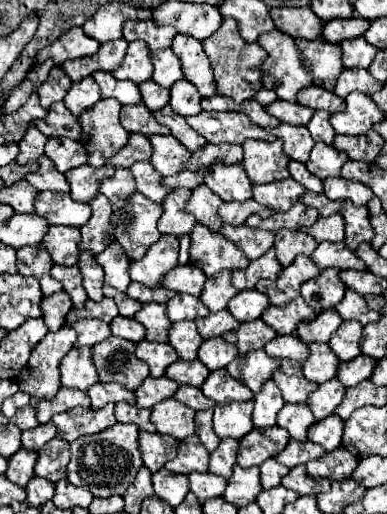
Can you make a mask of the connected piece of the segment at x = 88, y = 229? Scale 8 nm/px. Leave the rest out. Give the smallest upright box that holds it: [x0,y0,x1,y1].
[79,194,113,254]

